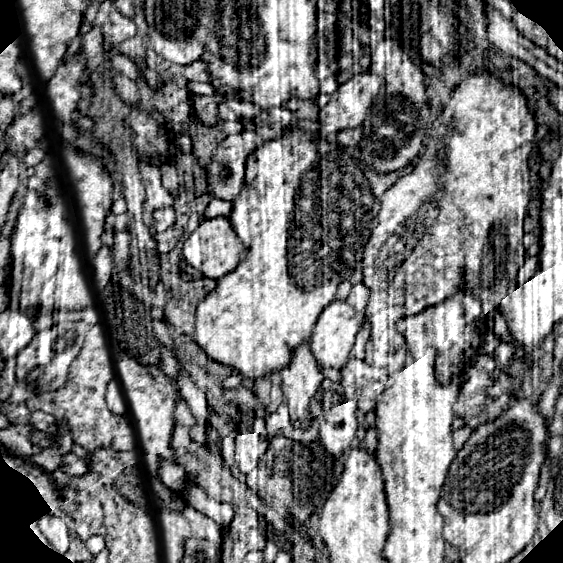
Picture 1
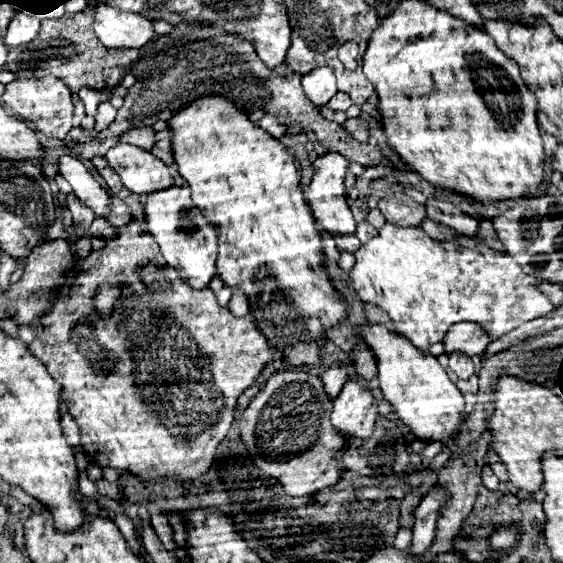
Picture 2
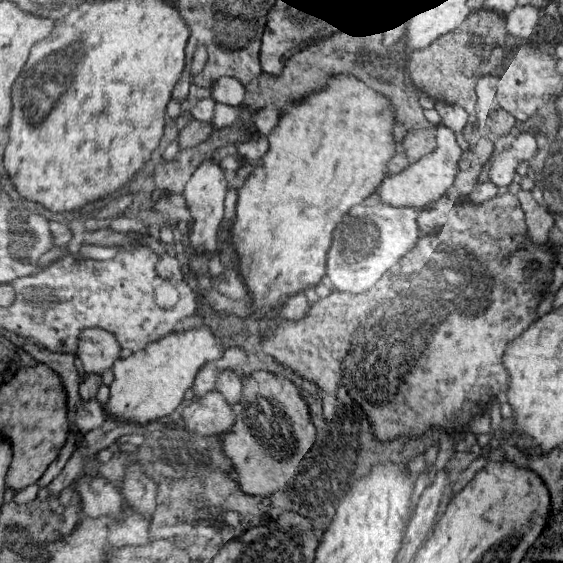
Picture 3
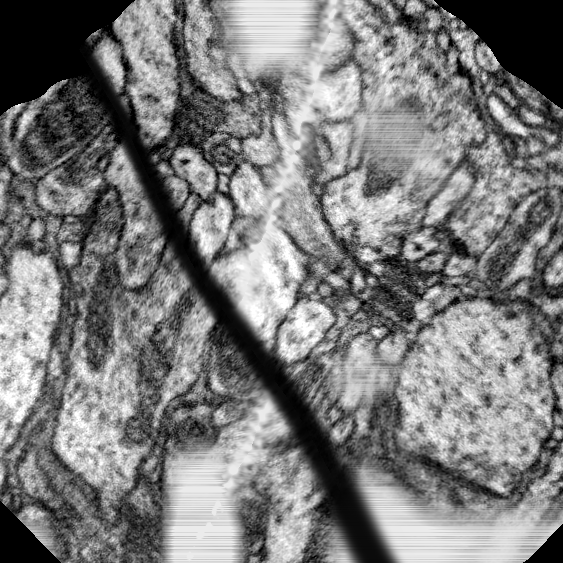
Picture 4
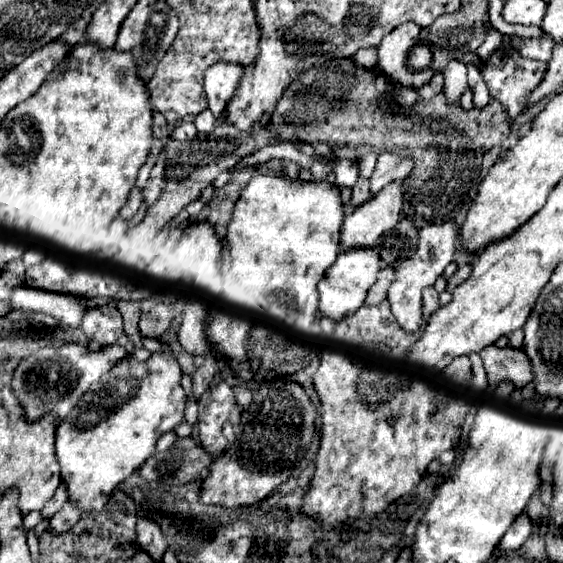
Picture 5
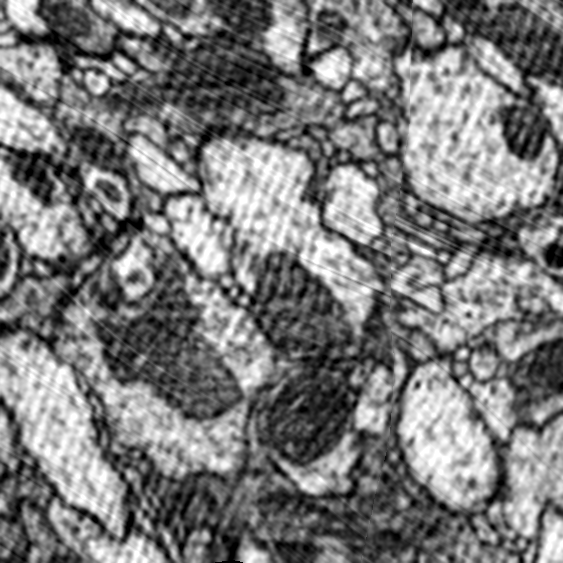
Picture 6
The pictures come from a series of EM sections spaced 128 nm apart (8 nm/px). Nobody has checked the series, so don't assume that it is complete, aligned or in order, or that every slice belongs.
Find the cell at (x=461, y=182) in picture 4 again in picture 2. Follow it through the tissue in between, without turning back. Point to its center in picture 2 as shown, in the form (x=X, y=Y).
(x=319, y=82)

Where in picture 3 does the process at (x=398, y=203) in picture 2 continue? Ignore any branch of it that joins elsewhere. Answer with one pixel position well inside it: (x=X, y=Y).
(x=103, y=254)

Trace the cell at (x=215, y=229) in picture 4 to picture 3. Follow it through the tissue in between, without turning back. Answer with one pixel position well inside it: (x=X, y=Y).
(x=369, y=243)

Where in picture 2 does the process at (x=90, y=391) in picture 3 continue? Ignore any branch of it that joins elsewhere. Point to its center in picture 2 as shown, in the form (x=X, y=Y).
(x=461, y=366)

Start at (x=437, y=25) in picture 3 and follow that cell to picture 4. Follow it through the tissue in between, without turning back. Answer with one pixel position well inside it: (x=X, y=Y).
(x=339, y=95)

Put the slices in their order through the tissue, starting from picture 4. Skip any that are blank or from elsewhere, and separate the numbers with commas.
4, 1, 5, 6, 2, 3

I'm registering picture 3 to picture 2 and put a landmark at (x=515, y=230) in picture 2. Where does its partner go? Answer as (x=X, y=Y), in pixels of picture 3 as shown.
(x=33, y=245)

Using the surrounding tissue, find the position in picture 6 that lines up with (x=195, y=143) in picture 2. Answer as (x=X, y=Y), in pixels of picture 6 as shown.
(x=200, y=139)

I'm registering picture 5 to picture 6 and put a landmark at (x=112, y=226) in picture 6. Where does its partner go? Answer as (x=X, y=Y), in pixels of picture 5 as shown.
(x=441, y=277)

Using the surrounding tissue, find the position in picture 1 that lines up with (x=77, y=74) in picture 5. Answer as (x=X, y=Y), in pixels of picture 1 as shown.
(x=23, y=293)

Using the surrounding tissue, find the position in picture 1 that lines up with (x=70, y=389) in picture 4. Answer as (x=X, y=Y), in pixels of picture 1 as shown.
(x=529, y=149)

